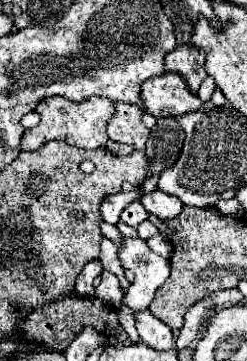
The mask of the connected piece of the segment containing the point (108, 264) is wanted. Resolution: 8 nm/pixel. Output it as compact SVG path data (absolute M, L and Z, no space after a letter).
M103 238L103 242L101 242L101 258L99 260L105 270L109 270L117 276L122 289L127 289L130 286L130 282L123 274L123 266L119 262L119 256L117 256L117 246L107 238Z

